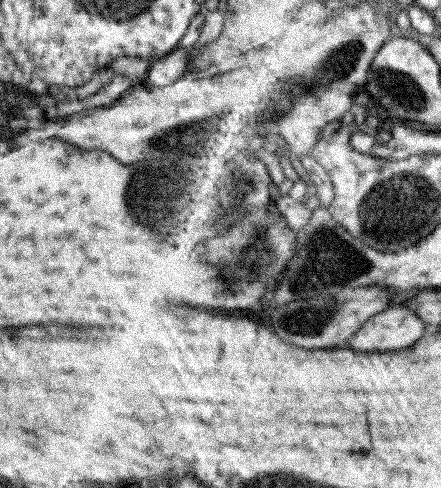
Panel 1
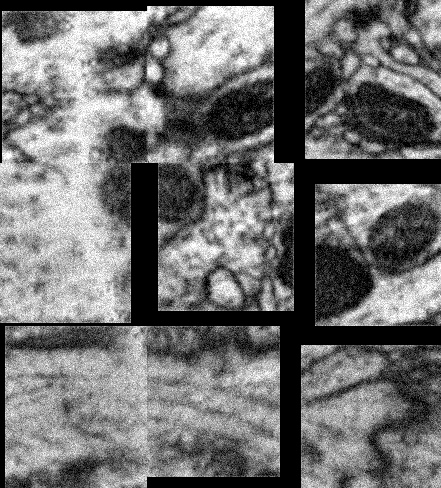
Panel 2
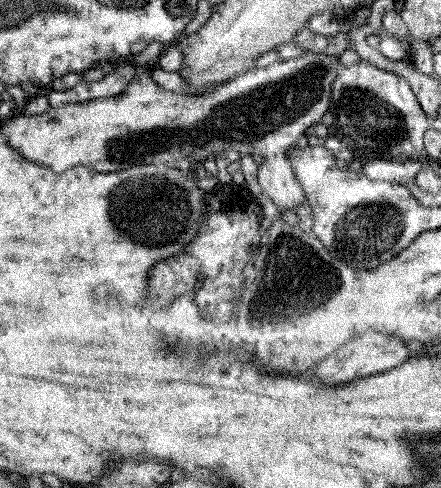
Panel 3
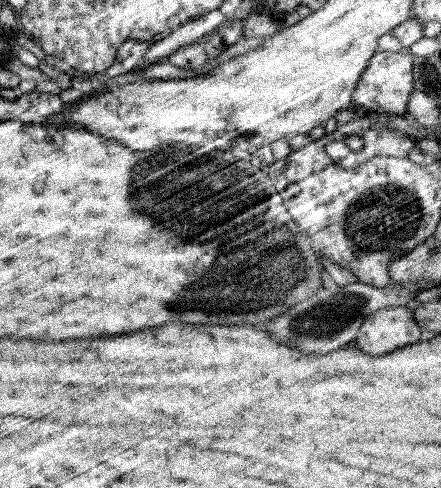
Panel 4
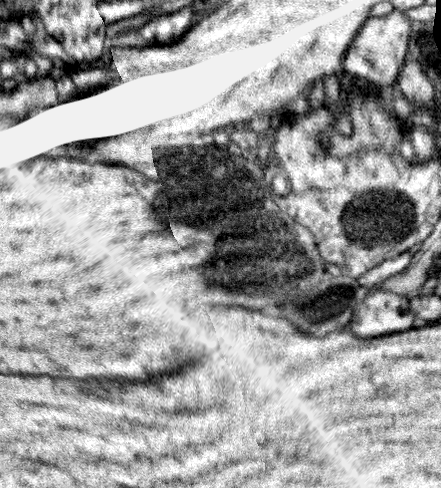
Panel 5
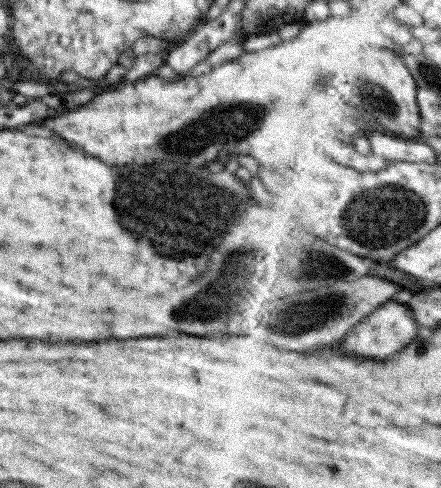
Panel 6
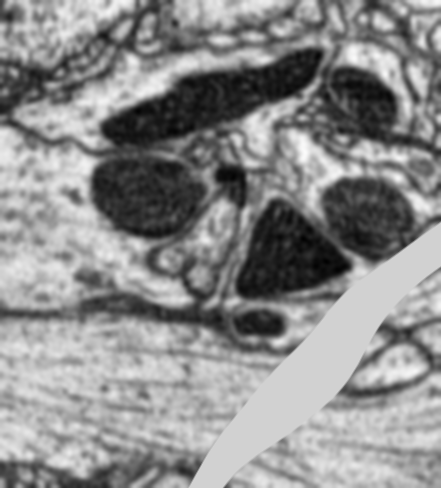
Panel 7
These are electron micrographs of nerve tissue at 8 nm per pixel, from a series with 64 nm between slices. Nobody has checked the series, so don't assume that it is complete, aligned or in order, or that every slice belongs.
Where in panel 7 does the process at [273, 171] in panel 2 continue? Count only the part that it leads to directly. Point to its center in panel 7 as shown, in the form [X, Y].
[246, 92]

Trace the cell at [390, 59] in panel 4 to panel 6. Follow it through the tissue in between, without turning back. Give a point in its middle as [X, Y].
[382, 86]

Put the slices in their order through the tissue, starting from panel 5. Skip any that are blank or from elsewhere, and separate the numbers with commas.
5, 4, 6, 1, 7, 3, 2

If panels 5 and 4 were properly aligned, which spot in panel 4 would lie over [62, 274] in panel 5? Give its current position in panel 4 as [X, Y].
[58, 231]

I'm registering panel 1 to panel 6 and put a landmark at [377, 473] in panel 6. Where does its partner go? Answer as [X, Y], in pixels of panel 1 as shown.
[401, 448]

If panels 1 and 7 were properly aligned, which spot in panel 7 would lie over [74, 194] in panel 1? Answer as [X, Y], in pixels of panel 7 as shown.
[39, 171]

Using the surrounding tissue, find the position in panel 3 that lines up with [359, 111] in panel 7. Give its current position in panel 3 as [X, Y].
[367, 129]

